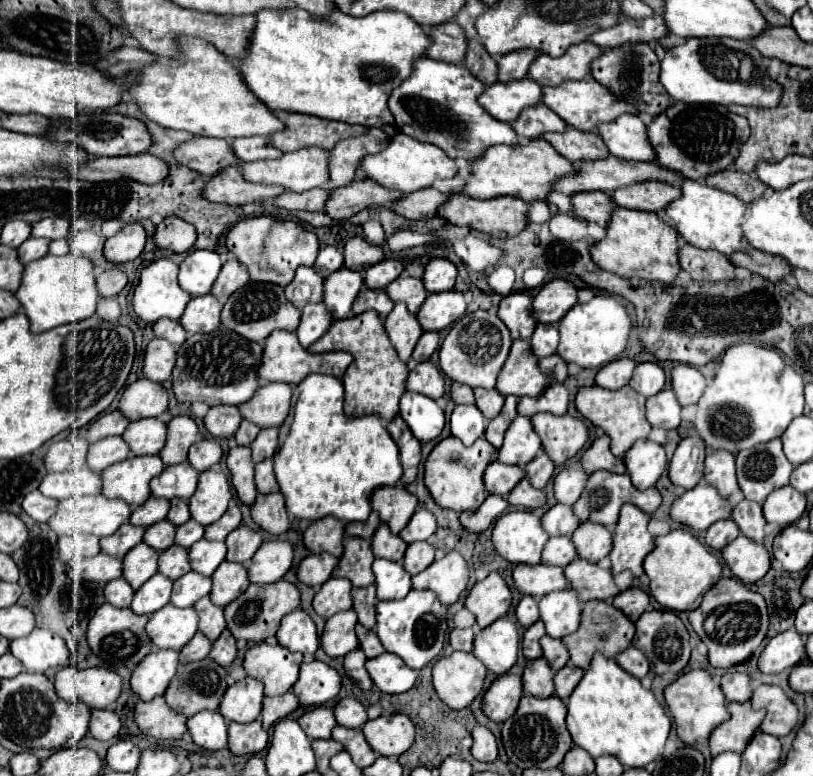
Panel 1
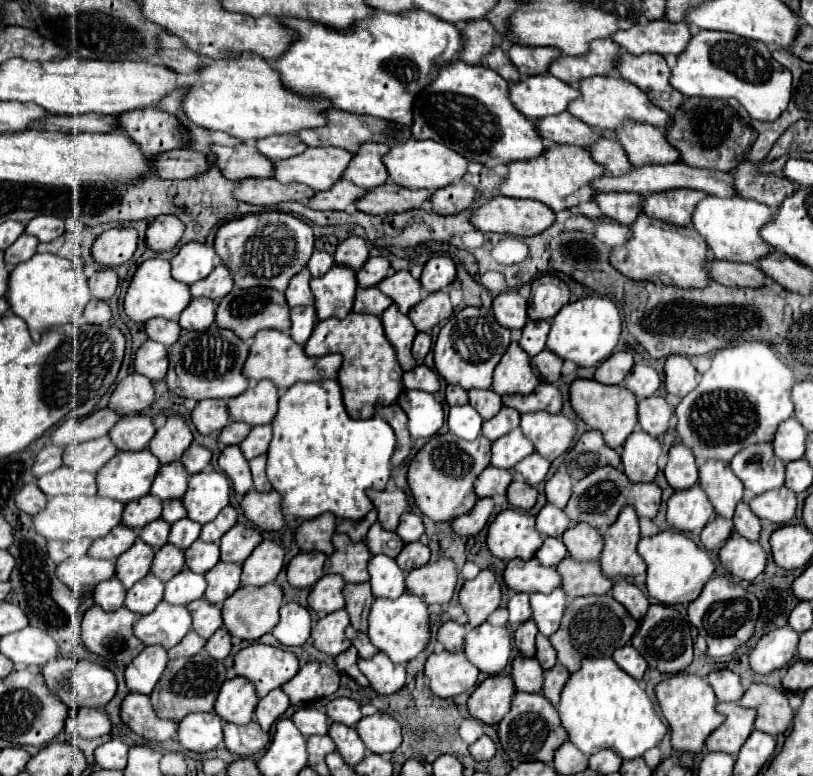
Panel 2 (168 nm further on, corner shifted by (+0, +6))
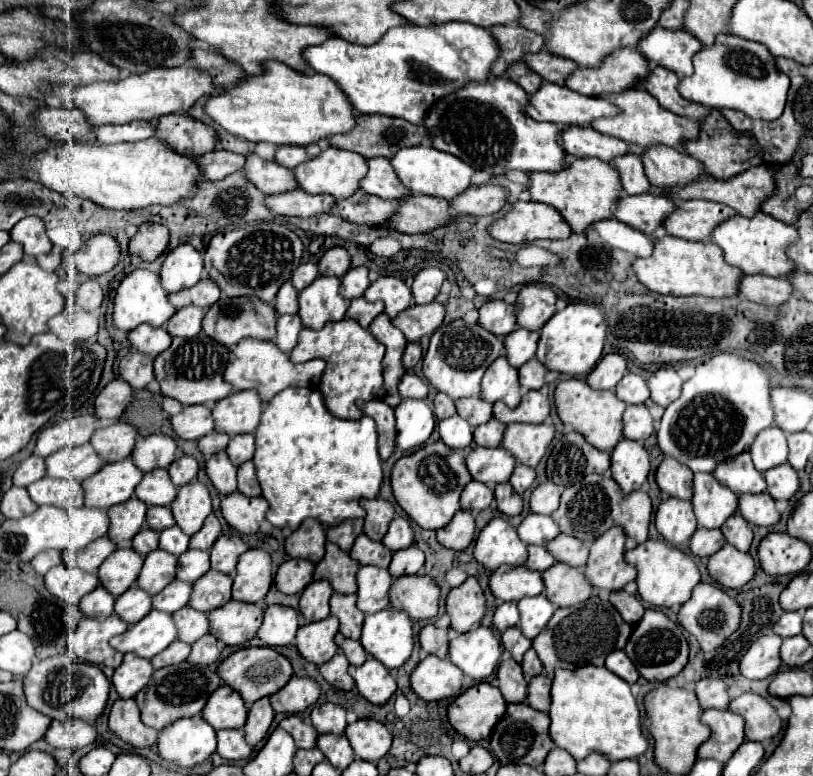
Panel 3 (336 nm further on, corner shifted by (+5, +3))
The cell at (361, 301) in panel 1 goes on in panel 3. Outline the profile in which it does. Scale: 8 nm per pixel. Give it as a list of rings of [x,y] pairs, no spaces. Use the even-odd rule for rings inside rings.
[[[356,298],[356,300],[350,302],[346,316],[348,316],[348,318],[354,318],[354,320],[360,322],[364,328],[368,328],[370,322],[372,322],[378,314],[382,314],[382,312],[384,312],[384,304],[382,304],[380,300],[368,302],[366,298]]]

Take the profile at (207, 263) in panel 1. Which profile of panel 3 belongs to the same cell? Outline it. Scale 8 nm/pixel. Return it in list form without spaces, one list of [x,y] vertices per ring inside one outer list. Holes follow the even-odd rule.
[[[192,244],[174,248],[160,270],[160,280],[166,292],[178,292],[200,282],[204,272],[204,258]]]

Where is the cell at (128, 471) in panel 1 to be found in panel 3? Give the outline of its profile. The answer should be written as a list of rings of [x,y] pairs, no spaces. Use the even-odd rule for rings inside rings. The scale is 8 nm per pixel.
[[[132,458],[120,462],[108,462],[96,476],[84,480],[86,506],[112,508],[134,496],[136,486],[144,478],[144,472],[134,464]]]

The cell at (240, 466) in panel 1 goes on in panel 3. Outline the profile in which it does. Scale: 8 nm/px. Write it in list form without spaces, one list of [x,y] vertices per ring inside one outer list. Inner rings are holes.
[[[218,452],[206,462],[206,474],[210,476],[214,488],[222,496],[232,494],[232,492],[238,490],[238,480],[236,480],[238,468],[228,460],[226,452]]]

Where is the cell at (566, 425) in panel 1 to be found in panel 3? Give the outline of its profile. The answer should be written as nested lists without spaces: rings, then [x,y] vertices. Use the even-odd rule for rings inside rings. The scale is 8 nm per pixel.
[[[512,422],[506,428],[502,446],[514,454],[518,464],[536,468],[538,462],[544,458],[554,434],[556,430],[550,422],[542,422],[542,424]]]

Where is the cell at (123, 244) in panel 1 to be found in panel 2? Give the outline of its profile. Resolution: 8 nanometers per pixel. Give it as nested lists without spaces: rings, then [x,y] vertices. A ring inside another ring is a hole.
[[[113,227],[103,231],[91,247],[91,257],[101,267],[117,267],[133,257],[137,249],[137,231]]]

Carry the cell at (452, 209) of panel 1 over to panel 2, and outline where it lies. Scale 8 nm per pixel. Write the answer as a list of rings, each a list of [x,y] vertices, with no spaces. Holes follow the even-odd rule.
[[[499,195],[499,197],[487,201],[477,211],[473,211],[471,223],[479,231],[483,231],[483,233],[485,231],[491,231],[491,233],[499,233],[499,235],[531,237],[531,235],[539,235],[545,229],[549,229],[555,223],[555,213],[545,203],[539,203],[539,201],[531,201],[531,199],[511,199],[511,197]]]

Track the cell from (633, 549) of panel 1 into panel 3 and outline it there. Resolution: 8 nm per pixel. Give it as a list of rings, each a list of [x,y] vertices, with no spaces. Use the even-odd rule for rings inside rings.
[[[620,526],[610,528],[590,546],[586,578],[596,588],[622,590],[626,582],[636,578],[636,566],[624,560],[626,534]]]

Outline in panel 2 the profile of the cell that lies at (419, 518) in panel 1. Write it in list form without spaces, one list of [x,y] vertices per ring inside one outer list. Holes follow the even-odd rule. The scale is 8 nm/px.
[[[407,511],[401,515],[401,521],[397,525],[397,531],[395,531],[405,543],[411,543],[411,541],[419,541],[425,533],[425,527],[423,527],[423,521],[421,517],[417,517],[415,513]]]

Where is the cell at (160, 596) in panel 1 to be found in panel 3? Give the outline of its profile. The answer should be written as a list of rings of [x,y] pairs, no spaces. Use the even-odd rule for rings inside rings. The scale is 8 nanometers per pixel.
[[[132,586],[120,598],[116,598],[114,612],[128,624],[136,624],[152,610],[152,594],[142,590],[140,586]]]

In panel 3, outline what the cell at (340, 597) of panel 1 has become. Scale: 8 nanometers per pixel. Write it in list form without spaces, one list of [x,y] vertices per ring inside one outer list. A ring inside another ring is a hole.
[[[314,580],[312,584],[308,584],[308,588],[304,588],[300,598],[302,616],[308,622],[326,618],[330,614],[330,606],[328,606],[330,596],[332,596],[332,586],[328,584],[328,580]]]

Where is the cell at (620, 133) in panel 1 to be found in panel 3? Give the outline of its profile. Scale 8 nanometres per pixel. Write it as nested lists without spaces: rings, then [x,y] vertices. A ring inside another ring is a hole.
[[[662,144],[648,146],[642,152],[640,160],[644,164],[644,172],[650,184],[658,188],[688,184],[704,174],[704,166],[696,158]]]

